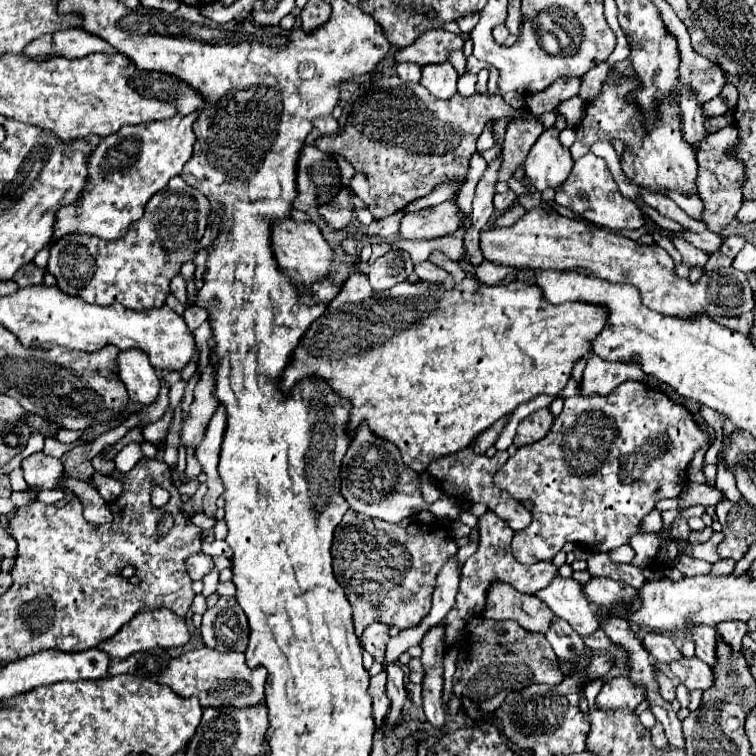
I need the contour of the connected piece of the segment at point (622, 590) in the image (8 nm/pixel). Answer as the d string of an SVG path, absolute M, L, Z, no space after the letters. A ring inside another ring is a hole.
M593 577L589 583L583 585L585 595L589 601L595 601L597 605L613 605L613 601L629 601L629 597L633 597L633 593L637 593L637 589L621 583L621 581L613 581L613 579L605 579L605 577Z

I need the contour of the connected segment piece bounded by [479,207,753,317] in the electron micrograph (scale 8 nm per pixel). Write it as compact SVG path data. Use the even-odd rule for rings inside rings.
M541 207L529 209L511 227L483 231L479 245L487 261L511 265L515 269L589 269L595 277L609 283L629 283L639 289L641 299L649 309L673 317L693 317L693 313L717 317L729 315L731 309L753 309L753 293L747 283L747 275L733 267L705 271L697 283L689 283L689 279L681 279L675 273L673 259L663 247L639 245L637 241L607 229L597 229L581 221L561 217L559 213L547 213Z

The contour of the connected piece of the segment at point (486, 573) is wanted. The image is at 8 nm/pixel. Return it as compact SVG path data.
M487 511L483 517L479 517L479 525L481 525L479 549L477 549L475 555L471 555L465 561L463 571L461 571L461 585L459 585L457 601L443 621L445 627L447 627L447 639L445 639L447 647L451 647L455 643L455 637L459 635L459 631L463 631L467 627L469 619L481 617L481 611L485 607L485 593L487 593L491 581L495 581L495 579L505 581L505 583L511 583L519 593L533 595L539 589L543 589L545 585L549 585L549 581L557 573L557 567L552 561L539 561L533 565L521 565L519 561L515 561L515 557L511 553L513 529L509 529L509 525L505 525L505 521L501 521L491 511Z

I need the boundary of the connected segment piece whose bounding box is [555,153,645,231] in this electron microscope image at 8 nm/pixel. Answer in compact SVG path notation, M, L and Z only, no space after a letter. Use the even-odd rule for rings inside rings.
M593 153L583 155L573 163L573 169L565 183L561 183L555 191L555 203L571 209L575 215L585 217L589 223L619 231L619 229L639 229L645 225L641 209L629 199L623 197L617 189L617 183L613 181L605 161L601 157L595 157Z

